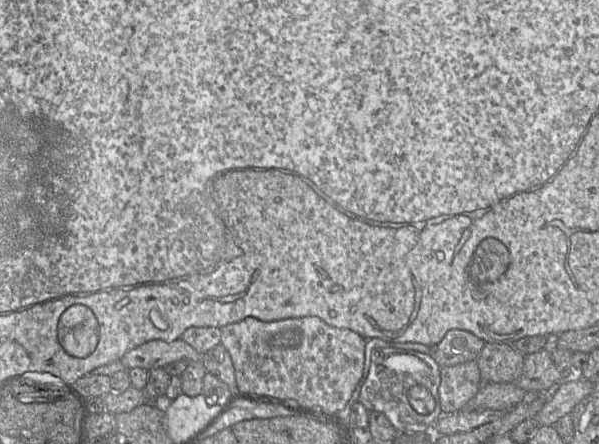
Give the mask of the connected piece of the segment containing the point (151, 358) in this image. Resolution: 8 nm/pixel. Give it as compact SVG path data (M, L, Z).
M182 339L173 341L153 340L130 350L120 359L120 362L125 369L140 367L149 371L155 368L163 368L179 360L200 361L201 356Z

